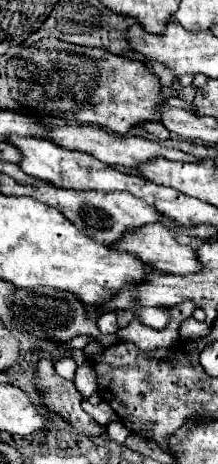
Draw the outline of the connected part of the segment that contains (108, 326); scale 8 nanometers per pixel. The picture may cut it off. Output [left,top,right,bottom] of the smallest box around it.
[97,312,119,334]

